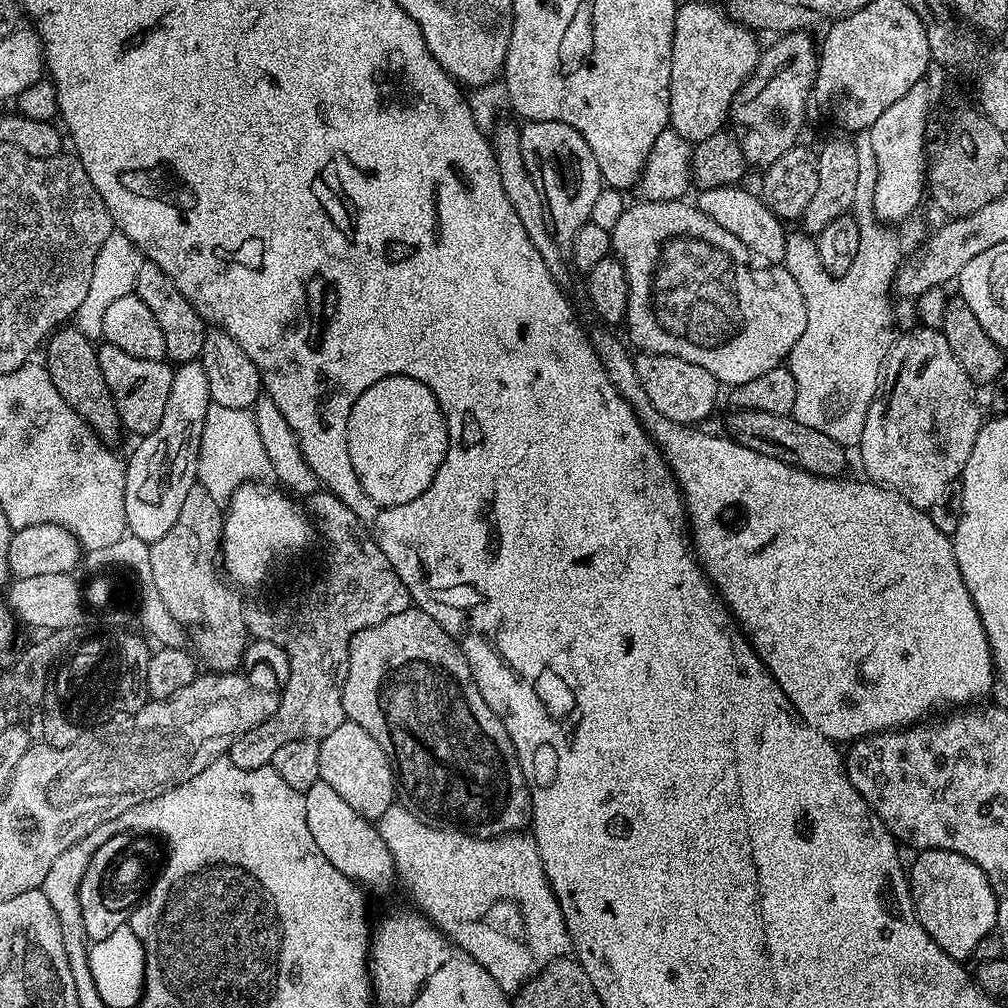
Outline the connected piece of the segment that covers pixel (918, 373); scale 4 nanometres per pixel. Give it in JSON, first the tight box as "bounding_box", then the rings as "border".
{"bounding_box":[858,326,982,510],"border":[[[916,326],[913,332],[897,339],[888,354],[886,367],[882,373],[882,391],[872,401],[866,414],[866,426],[858,445],[860,464],[869,481],[889,488],[906,498],[916,508],[929,510],[938,502],[938,497],[946,491],[946,486],[961,479],[970,450],[980,433],[982,415],[976,405],[974,382],[962,370],[962,362],[954,358],[950,342],[939,328]]]}

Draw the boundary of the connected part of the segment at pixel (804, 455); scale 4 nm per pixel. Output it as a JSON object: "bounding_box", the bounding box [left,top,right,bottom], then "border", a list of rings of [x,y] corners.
{"bounding_box":[727,410,848,476],"border":[[[762,410],[729,411],[727,431],[734,437],[736,443],[746,446],[763,456],[778,458],[784,464],[792,464],[804,472],[813,472],[816,476],[845,475],[844,467],[848,464],[845,445],[834,442],[831,432],[814,430],[810,426],[802,426],[791,415],[779,416]]]}

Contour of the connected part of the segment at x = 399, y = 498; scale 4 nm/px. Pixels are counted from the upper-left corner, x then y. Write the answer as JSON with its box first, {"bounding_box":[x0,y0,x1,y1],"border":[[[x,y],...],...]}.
{"bounding_box":[340,372,452,512],"border":[[[384,372],[372,384],[364,384],[356,392],[356,400],[348,404],[340,436],[344,436],[344,456],[348,456],[352,480],[364,492],[364,500],[372,504],[372,512],[396,512],[406,502],[416,504],[417,494],[432,492],[432,484],[440,480],[448,452],[452,452],[448,408],[444,408],[440,392],[428,380],[420,380],[416,372]]]}

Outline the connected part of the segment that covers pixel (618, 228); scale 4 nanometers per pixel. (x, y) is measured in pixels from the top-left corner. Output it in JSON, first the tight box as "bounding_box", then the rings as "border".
{"bounding_box":[611,200,806,386],"border":[[[667,200],[666,202],[635,202],[616,220],[616,225],[611,225],[612,252],[621,266],[624,267],[625,280],[628,283],[628,305],[625,308],[623,323],[628,326],[627,339],[633,349],[640,352],[657,352],[670,354],[674,358],[682,358],[694,366],[702,366],[702,370],[710,370],[714,378],[721,385],[735,386],[742,382],[750,382],[766,374],[766,370],[781,367],[787,361],[789,354],[794,350],[798,338],[802,338],[802,330],[806,330],[806,302],[802,298],[802,290],[798,290],[798,282],[788,273],[783,266],[765,266],[763,263],[751,264],[747,260],[746,249],[730,230],[722,230],[714,218],[707,216],[699,207],[691,208],[684,200]]]}

